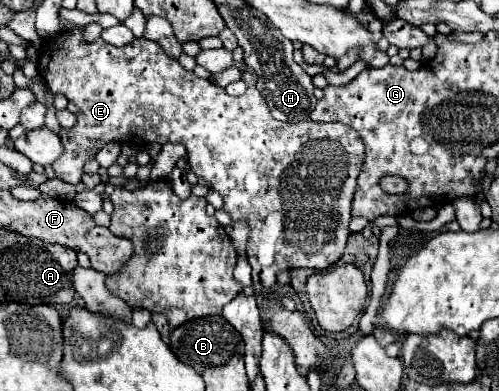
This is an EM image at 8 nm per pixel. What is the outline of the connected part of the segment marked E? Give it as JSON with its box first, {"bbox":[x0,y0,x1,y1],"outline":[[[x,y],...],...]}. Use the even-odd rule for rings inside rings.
{"bbox":[39,29,365,287],"outline":[[[83,29],[63,31],[41,53],[39,75],[51,93],[63,93],[79,107],[77,123],[71,129],[61,127],[57,133],[65,151],[53,163],[53,169],[61,181],[79,185],[83,165],[95,159],[97,151],[109,141],[143,141],[139,145],[181,143],[187,149],[187,161],[193,173],[203,177],[223,197],[223,209],[231,219],[247,221],[251,229],[247,257],[265,287],[277,283],[277,271],[295,267],[323,271],[341,259],[351,233],[349,221],[357,175],[365,159],[363,141],[349,125],[315,121],[281,123],[271,117],[265,99],[255,87],[249,87],[241,97],[229,97],[223,87],[199,79],[193,71],[185,71],[177,59],[165,55],[157,43],[147,39],[133,39],[131,45],[113,47],[103,39],[83,43]]]}

